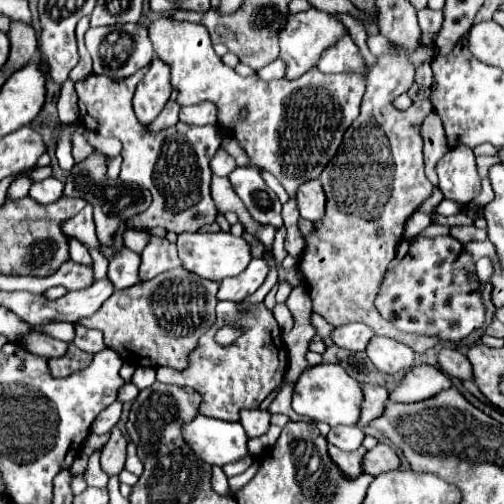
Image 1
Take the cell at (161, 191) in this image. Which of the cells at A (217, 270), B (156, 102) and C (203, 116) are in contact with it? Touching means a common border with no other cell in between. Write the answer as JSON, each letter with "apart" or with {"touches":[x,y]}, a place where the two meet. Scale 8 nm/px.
{"A":{"touches":[190,232]},"B":{"touches":[132,99]},"C":{"touches":[196,125]}}

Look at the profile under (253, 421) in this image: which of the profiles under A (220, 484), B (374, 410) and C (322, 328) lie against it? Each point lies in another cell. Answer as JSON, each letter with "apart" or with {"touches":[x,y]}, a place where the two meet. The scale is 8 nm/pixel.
{"A":"apart","B":"apart","C":"apart"}

